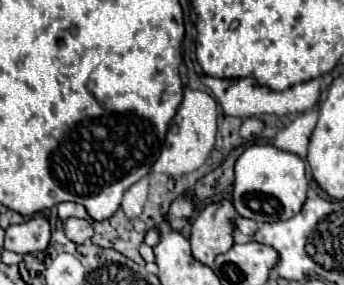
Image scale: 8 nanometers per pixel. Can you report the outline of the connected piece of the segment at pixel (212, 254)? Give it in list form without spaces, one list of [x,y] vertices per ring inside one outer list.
[[[230,200],[208,204],[192,222],[190,244],[192,254],[206,266],[212,266],[214,258],[232,248],[236,210]]]

